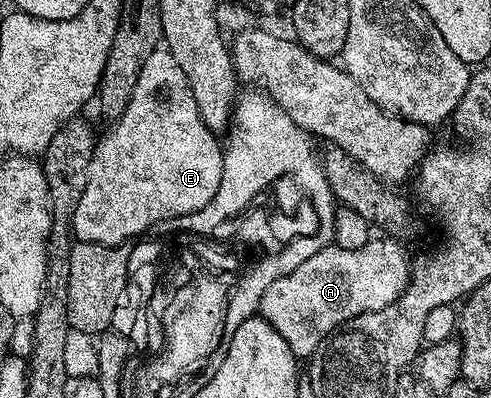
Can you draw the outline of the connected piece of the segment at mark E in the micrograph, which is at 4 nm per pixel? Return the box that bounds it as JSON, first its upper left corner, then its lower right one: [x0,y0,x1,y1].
[74,50,224,244]

